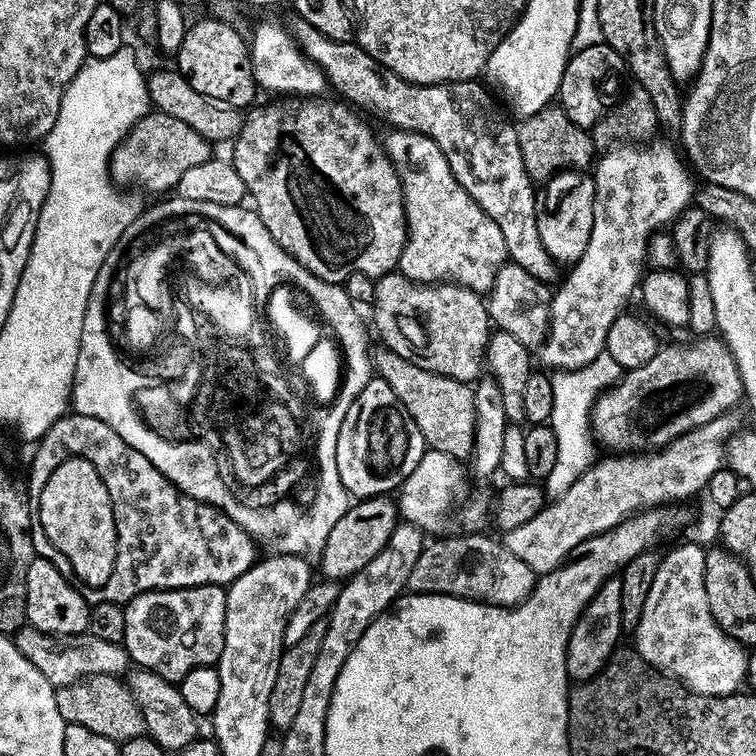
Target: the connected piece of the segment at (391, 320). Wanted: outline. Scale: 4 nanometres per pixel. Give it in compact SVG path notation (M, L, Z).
M393 270L376 280L370 312L376 319L375 335L377 332L384 339L383 347L406 358L406 362L465 382L475 381L481 375L490 335L488 305L481 293L462 284L415 284Z

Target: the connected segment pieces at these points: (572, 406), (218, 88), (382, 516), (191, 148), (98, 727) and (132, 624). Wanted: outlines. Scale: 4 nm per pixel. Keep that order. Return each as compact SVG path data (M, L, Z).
M607 355L594 358L594 362L590 362L587 368L583 369L582 376L585 381L575 380L572 377L575 375L568 370L556 370L551 373L554 386L554 414L550 426L554 430L554 438L558 438L558 462L554 462L554 470L550 470L547 480L543 481L542 487L545 493L553 497L566 494L566 490L570 490L574 482L578 482L581 474L592 467L598 456L590 423L592 408L596 404L596 399L603 392L607 392L621 375L622 370L618 362L614 362L614 358Z
M205 19L197 24L189 23L182 46L174 53L175 67L184 75L186 82L198 90L198 94L206 94L206 98L218 98L218 102L230 102L230 106L241 110L247 109L258 93L252 73L249 41L240 37L241 29L233 28L223 20Z
M387 495L361 499L348 507L338 522L334 522L330 534L326 534L326 546L320 548L318 557L318 572L323 579L346 582L358 574L358 570L362 570L362 566L382 550L382 546L386 546L398 523L397 505L388 500L391 499Z
M152 110L126 133L120 145L112 151L108 171L117 185L137 184L148 192L168 194L175 189L182 174L190 170L190 166L213 159L212 148L210 141L198 134L198 130L186 126L186 122L170 118L170 114L165 112Z
M88 676L85 680L68 684L64 688L56 688L56 701L58 714L62 714L65 724L86 726L86 730L94 730L94 734L102 734L102 738L117 742L145 735L142 710L138 710L138 702L134 702L132 691L123 679L114 676Z
M199 584L193 588L157 588L155 592L138 592L133 600L123 605L126 614L126 634L124 635L124 649L128 651L128 659L137 669L146 672L157 672L162 678L178 682L182 678L186 678L186 674L190 674L190 670L194 670L198 666L206 666L211 668L219 665L220 655L222 654L222 646L224 645L224 631L226 630L226 598L227 591L218 584Z

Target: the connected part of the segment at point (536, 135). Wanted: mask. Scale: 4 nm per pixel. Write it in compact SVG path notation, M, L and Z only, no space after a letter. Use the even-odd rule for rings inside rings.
M558 106L538 110L538 114L523 117L516 129L518 146L522 150L522 162L526 174L532 181L548 180L567 168L584 168L593 163L596 147L587 128L579 128Z

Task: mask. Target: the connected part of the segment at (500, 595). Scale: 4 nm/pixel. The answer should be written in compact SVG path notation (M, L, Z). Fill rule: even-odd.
M452 536L429 543L418 554L414 570L410 570L407 591L442 593L444 596L457 596L463 600L473 600L479 604L493 604L499 608L514 608L521 604L536 585L538 573L530 570L499 540L488 536Z

